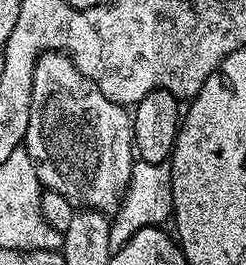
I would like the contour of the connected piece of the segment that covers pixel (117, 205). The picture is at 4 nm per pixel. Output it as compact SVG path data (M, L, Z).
M60 51L52 53L44 53L37 61L37 67L33 72L33 102L31 103L31 119L27 127L27 135L23 142L23 147L31 155L31 159L35 163L35 171L39 175L42 186L50 193L58 193L63 195L63 199L67 199L74 207L81 206L89 211L96 211L106 215L116 214L121 208L121 201L125 197L125 192L129 189L129 180L133 174L133 166L135 164L135 150L133 147L133 119L130 110L124 105L115 103L107 95L103 95L103 91L99 91L99 87L87 75L83 75L79 71L79 67L66 54Z

